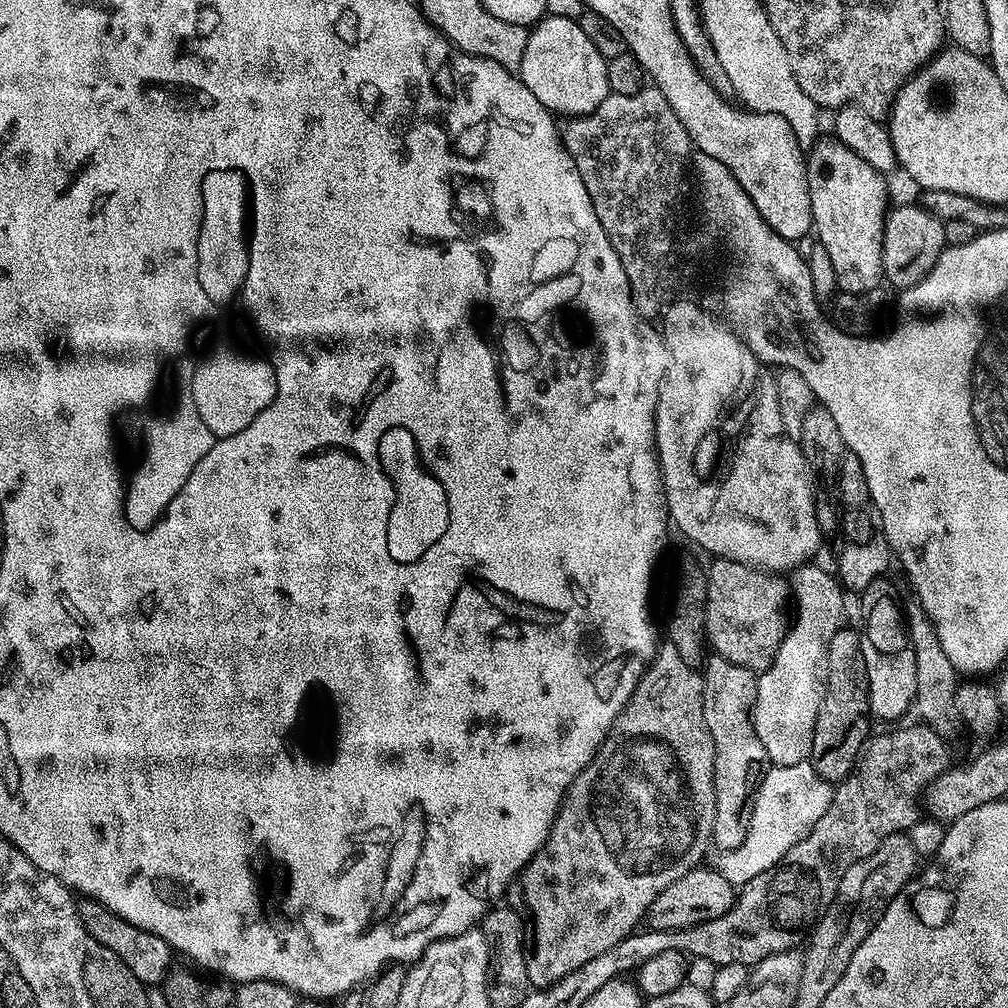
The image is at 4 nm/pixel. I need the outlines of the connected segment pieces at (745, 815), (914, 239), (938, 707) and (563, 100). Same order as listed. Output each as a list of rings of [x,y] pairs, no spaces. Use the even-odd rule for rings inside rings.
[[[712,654],[707,657],[702,668],[704,677],[704,717],[710,730],[710,738],[714,742],[714,770],[712,785],[714,786],[714,826],[711,843],[720,850],[742,846],[742,838],[746,838],[746,830],[752,817],[752,801],[756,798],[756,789],[760,786],[770,761],[766,754],[766,746],[756,733],[752,721],[752,707],[756,705],[757,673],[746,666],[738,666],[726,658]]]
[[[915,203],[904,204],[901,208],[893,207],[884,217],[884,237],[882,238],[882,266],[884,280],[892,283],[896,290],[912,288],[938,262],[944,253],[944,221],[934,218],[924,208]]]
[[[922,610],[909,611],[906,616],[908,642],[914,650],[914,682],[916,683],[916,698],[914,712],[929,728],[944,730],[957,715],[956,690],[958,673],[956,667],[946,658],[946,650],[942,650],[942,642],[938,642],[938,634],[928,620],[928,615]]]
[[[545,15],[544,19],[529,31],[526,54],[522,54],[518,75],[520,81],[526,86],[526,90],[530,90],[530,94],[534,94],[534,98],[538,98],[538,102],[542,102],[542,106],[546,106],[549,112],[553,114],[561,112],[564,118],[571,118],[587,116],[610,95],[607,64],[606,57],[598,54],[594,42],[590,42],[590,38],[586,38],[586,33],[582,31],[579,22],[570,18]]]

